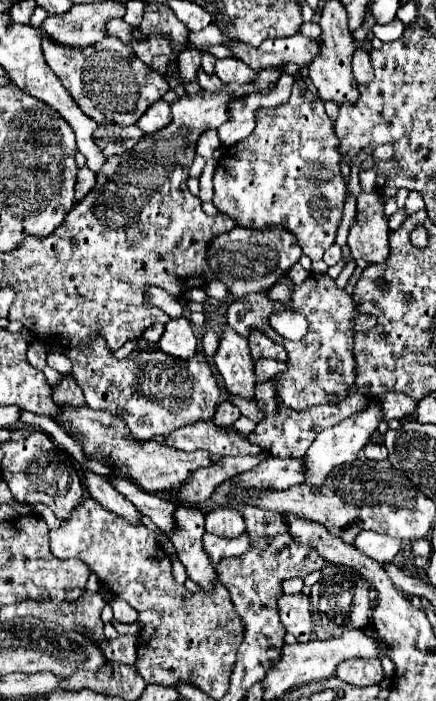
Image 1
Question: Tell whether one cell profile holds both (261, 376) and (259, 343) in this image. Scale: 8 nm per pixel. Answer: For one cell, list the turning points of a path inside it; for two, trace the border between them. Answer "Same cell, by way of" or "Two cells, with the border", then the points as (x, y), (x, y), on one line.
Two cells, with the border (255, 365), (256, 363), (258, 363), (258, 361), (260, 361), (260, 359), (272, 359), (274, 361), (280, 361), (282, 363), (286, 362)

